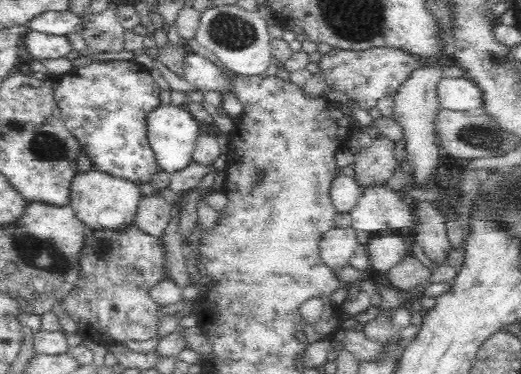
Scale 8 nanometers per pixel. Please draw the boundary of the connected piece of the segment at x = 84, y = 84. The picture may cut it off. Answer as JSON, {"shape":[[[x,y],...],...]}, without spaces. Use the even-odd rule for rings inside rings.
{"shape":[[[133,59],[132,60],[110,60],[110,61],[91,61],[89,65],[85,67],[79,67],[73,69],[73,71],[63,74],[61,76],[50,76],[51,84],[53,84],[53,90],[55,98],[59,107],[59,110],[62,113],[64,120],[64,125],[67,127],[67,130],[79,140],[81,144],[81,154],[85,152],[87,156],[91,159],[92,169],[101,170],[105,173],[113,174],[115,177],[121,177],[127,181],[131,181],[135,184],[141,185],[142,183],[149,182],[153,177],[153,174],[160,170],[159,165],[157,164],[155,153],[152,151],[152,147],[148,142],[147,137],[147,115],[153,109],[157,109],[161,105],[160,93],[161,89],[155,83],[153,78],[151,78],[150,69],[146,68],[142,64],[138,64]]]}

